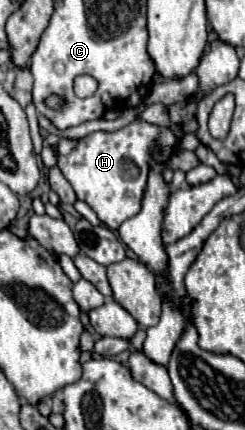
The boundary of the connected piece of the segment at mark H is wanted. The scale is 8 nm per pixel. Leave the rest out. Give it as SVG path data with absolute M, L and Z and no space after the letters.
M138 118L120 130L100 130L80 138L70 154L58 156L58 168L72 184L76 198L84 200L98 214L104 226L116 232L124 220L136 216L142 208L152 164L168 162L174 150L178 150L178 138L172 128L156 126Z

